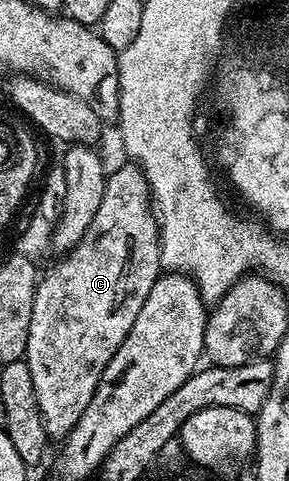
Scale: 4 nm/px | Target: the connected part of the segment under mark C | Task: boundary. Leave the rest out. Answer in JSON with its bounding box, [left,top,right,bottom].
[25,162,163,440]

